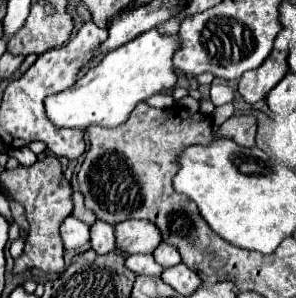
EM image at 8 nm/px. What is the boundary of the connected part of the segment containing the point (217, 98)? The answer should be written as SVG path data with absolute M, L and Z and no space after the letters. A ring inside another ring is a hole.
M212 84L210 88L210 100L214 102L214 106L224 106L228 102L234 102L234 96L236 96L234 90L226 84L218 84L218 86Z

